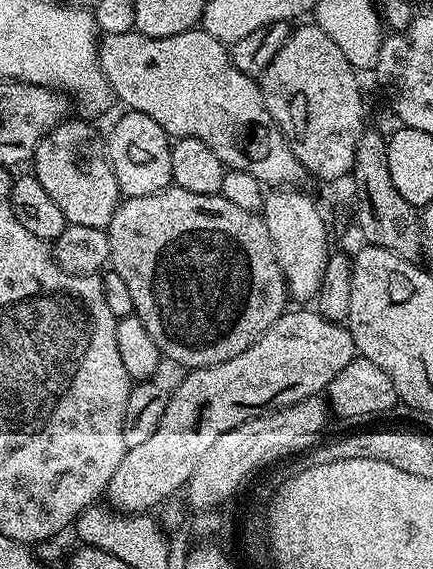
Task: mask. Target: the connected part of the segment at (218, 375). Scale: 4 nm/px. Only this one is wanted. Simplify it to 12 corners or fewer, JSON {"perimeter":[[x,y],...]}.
{"perimeter":[[286,310],[231,361],[190,370],[109,482],[122,513],[188,484],[223,433],[320,396],[348,326]]}

